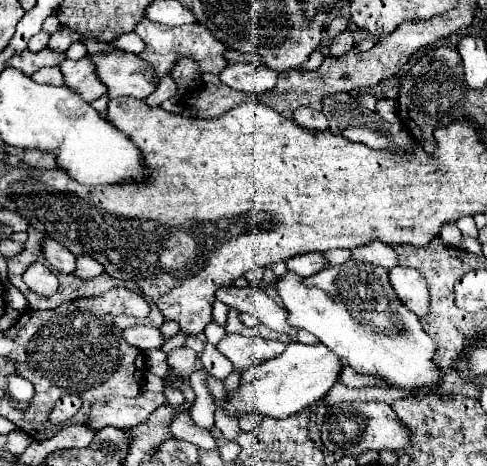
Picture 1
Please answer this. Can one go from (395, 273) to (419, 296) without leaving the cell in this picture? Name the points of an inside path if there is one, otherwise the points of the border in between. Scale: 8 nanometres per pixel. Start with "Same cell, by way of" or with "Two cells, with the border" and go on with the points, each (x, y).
Same cell, by way of (406, 285)

